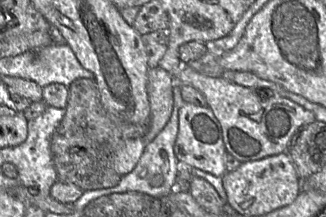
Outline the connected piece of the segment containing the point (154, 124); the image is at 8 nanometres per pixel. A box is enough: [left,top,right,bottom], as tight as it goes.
[143,66,178,143]

